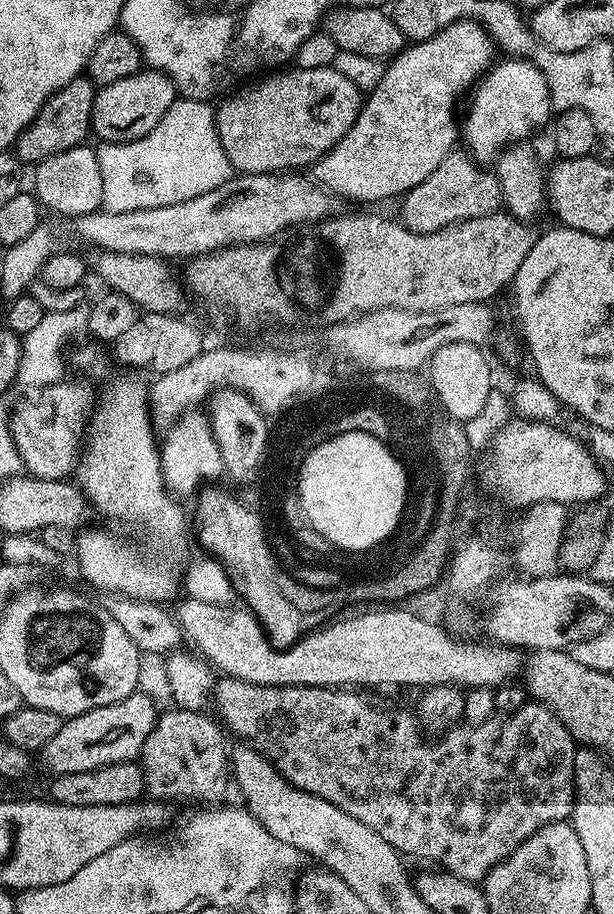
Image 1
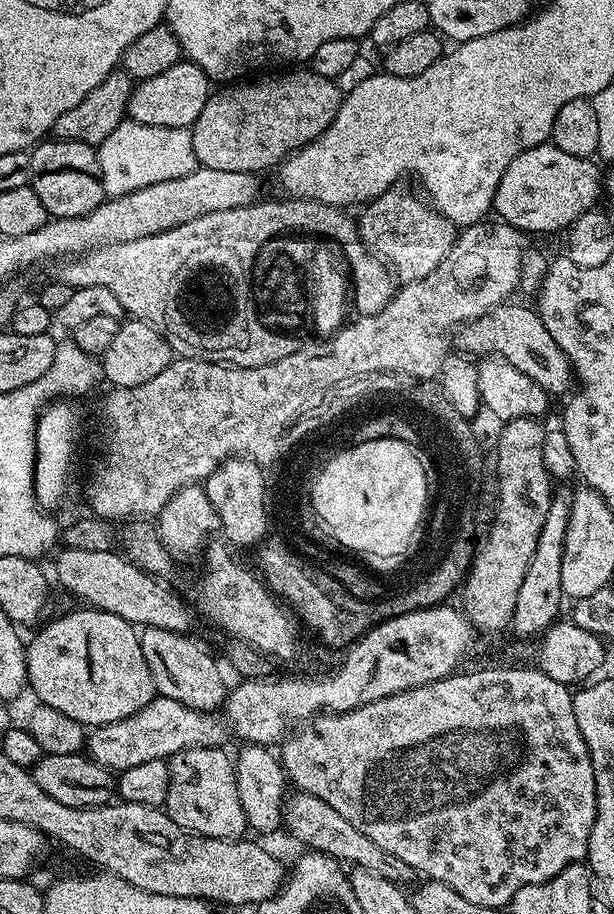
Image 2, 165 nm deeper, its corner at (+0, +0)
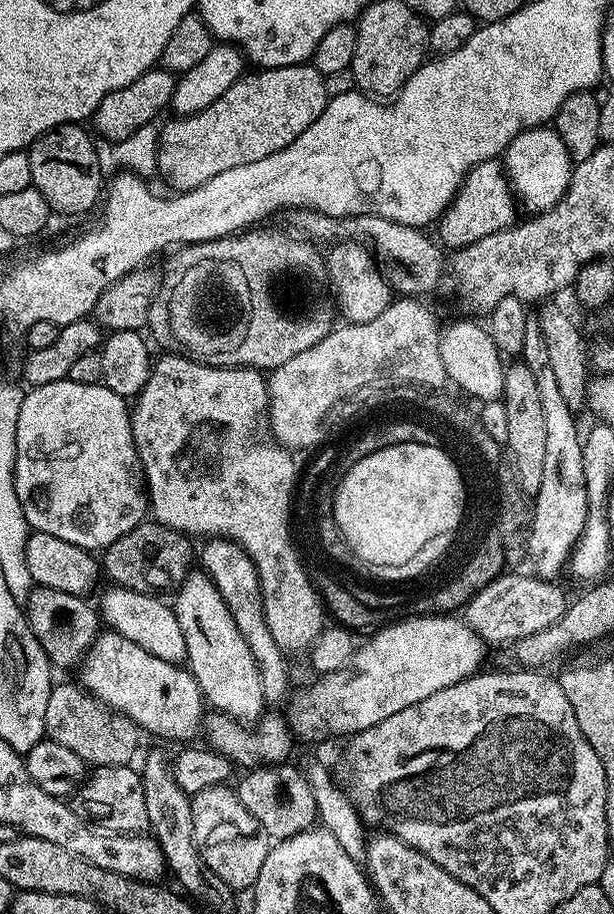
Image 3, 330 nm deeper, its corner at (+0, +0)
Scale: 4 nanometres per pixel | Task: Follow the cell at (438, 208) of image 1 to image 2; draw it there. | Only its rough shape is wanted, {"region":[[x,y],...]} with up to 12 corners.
{"region":[[401,187],[361,209],[363,243],[417,281],[457,225]]}

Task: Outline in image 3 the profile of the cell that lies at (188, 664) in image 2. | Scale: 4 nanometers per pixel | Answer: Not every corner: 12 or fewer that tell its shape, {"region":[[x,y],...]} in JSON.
{"region":[[109,586],[103,623],[162,662],[183,665],[186,638],[171,603]]}

